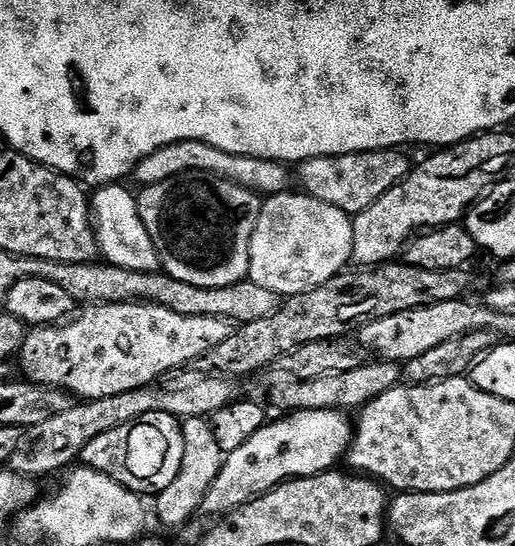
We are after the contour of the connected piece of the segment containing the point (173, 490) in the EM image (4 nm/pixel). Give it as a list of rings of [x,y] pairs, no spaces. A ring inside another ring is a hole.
[[[188,418],[182,422],[184,436],[184,460],[180,460],[180,472],[176,472],[176,480],[168,484],[168,488],[153,499],[154,510],[158,518],[166,526],[181,528],[191,521],[202,509],[204,496],[208,496],[208,488],[212,488],[212,480],[220,476],[220,468],[226,463],[226,454],[216,440],[213,425],[205,418]]]

